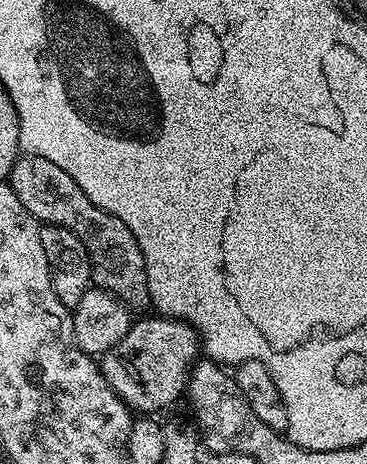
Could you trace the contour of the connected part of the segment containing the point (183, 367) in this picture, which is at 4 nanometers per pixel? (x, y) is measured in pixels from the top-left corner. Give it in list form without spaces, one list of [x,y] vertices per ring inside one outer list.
[[[136,318],[129,333],[101,356],[101,370],[113,393],[135,413],[155,413],[185,391],[185,380],[201,355],[201,340],[194,327],[179,319]]]

